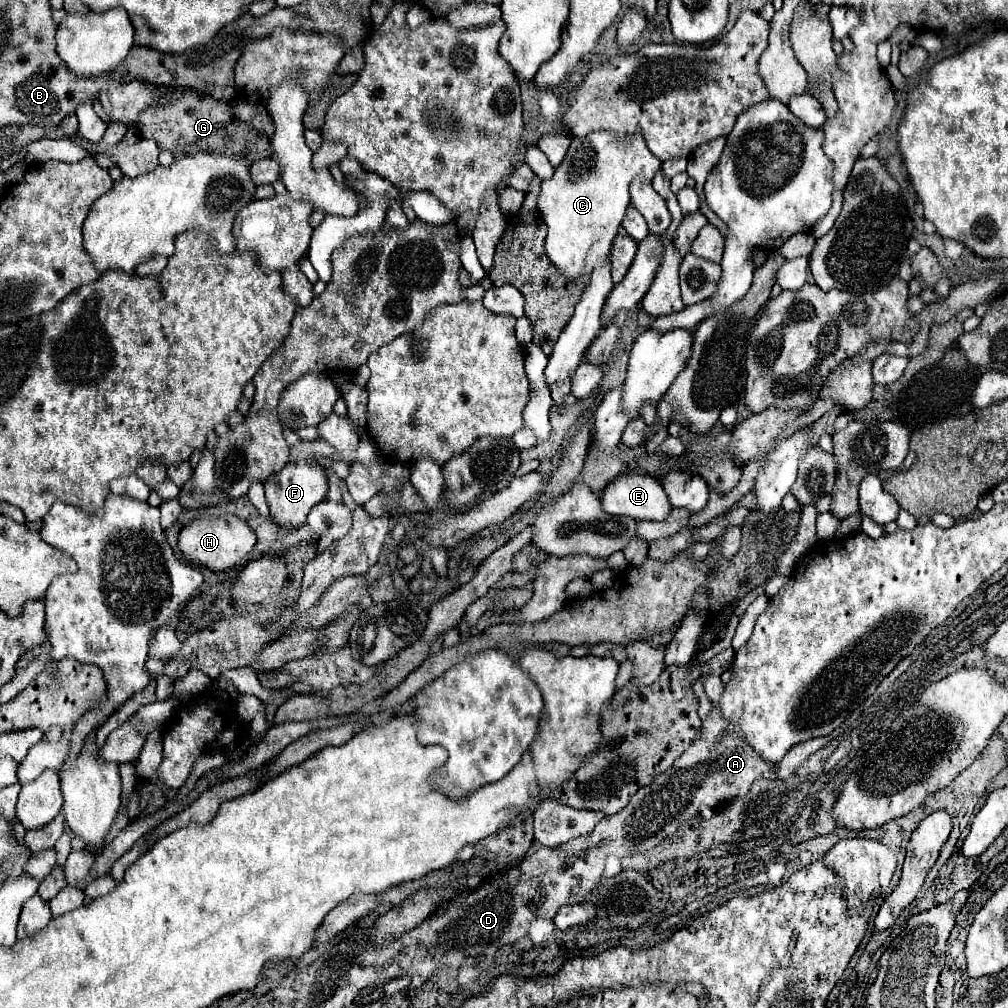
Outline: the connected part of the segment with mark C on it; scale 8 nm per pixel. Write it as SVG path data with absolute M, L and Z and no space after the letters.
M593 131L585 137L573 137L571 147L563 159L563 163L555 169L555 175L541 183L539 195L539 211L543 221L547 223L547 239L545 253L553 261L553 265L565 273L565 277L573 281L587 283L593 267L603 259L603 255L611 249L613 239L617 237L621 219L625 209L629 207L629 183L635 177L651 179L655 171L661 167L661 161L647 149L647 143L641 133L635 133L627 145L621 145L619 139L609 131Z

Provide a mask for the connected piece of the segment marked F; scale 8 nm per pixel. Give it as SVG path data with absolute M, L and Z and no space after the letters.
M315 461L287 463L277 471L269 481L265 481L265 499L271 511L271 517L281 527L299 527L305 523L307 513L327 497L329 481L325 469Z

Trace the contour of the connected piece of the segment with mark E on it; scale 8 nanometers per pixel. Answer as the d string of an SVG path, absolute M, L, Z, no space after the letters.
M619 475L601 493L601 509L609 515L633 517L635 521L661 521L671 513L669 499L661 487L661 481L653 475Z

